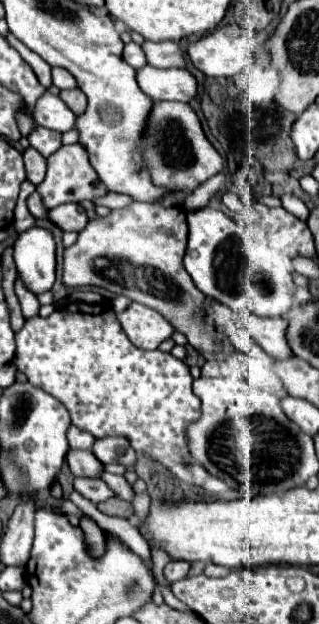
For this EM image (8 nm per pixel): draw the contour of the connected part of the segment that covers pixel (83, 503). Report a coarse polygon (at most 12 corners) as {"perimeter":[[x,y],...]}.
{"perimeter":[[71,493],[83,513],[95,517],[145,561],[154,576],[148,543],[128,519],[103,514],[93,503]]}

